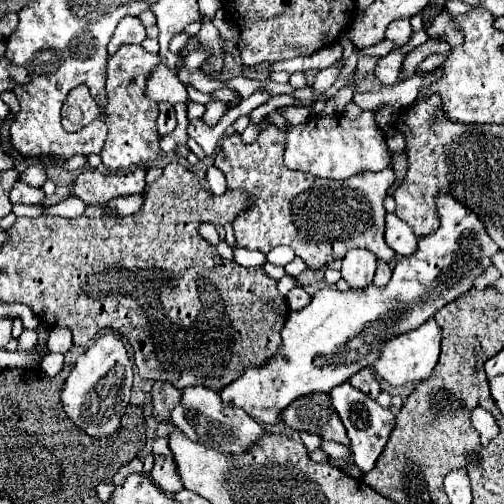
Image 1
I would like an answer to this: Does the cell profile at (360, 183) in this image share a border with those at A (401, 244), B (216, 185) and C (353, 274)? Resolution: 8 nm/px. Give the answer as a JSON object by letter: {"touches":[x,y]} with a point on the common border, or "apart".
{"A":{"touches":[384,235]},"B":{"touches":[223,175]},"C":{"touches":[362,248]}}

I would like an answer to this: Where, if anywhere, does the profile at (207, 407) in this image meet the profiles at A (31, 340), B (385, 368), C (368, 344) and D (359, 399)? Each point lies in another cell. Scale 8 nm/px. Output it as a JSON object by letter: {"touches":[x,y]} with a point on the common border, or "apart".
{"A":"apart","B":"apart","C":{"touches":[238,408]},"D":"apart"}

